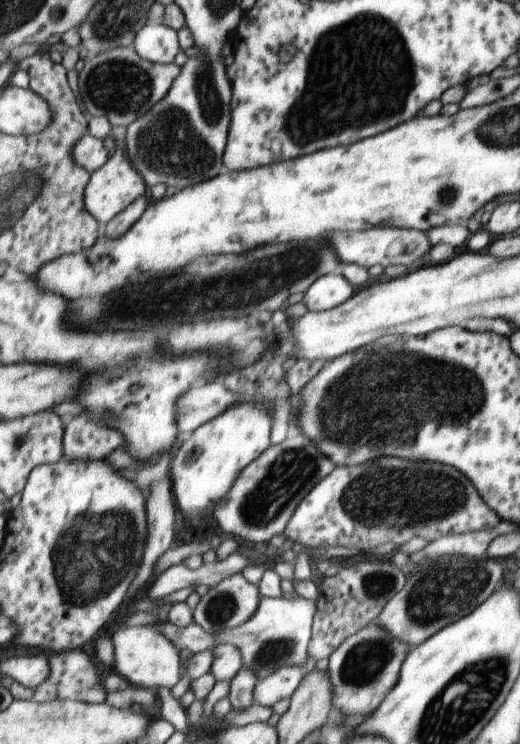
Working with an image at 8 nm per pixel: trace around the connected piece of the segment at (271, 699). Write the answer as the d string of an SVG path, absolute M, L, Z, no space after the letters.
M305 663L284 666L262 679L255 691L256 703L270 707L284 698L290 699L303 680Z

